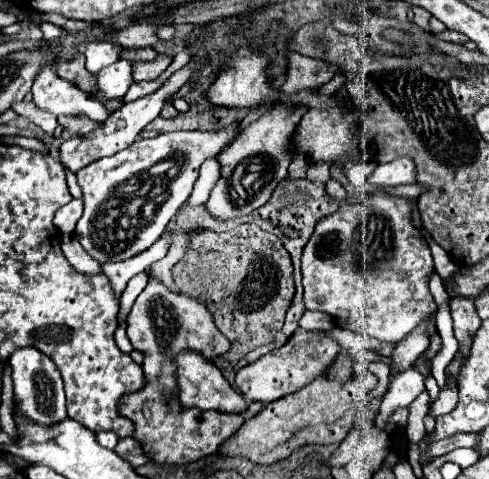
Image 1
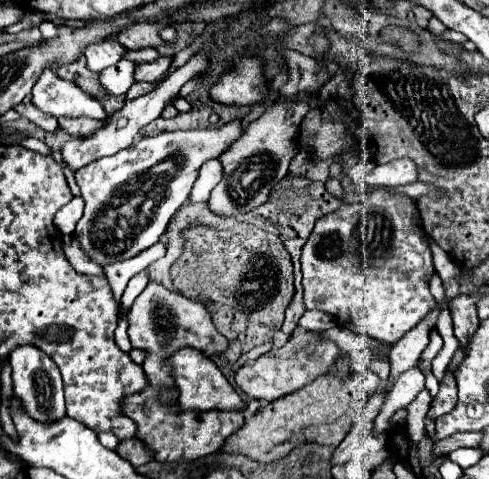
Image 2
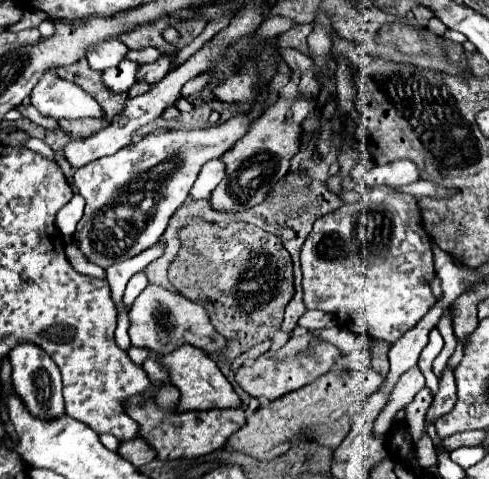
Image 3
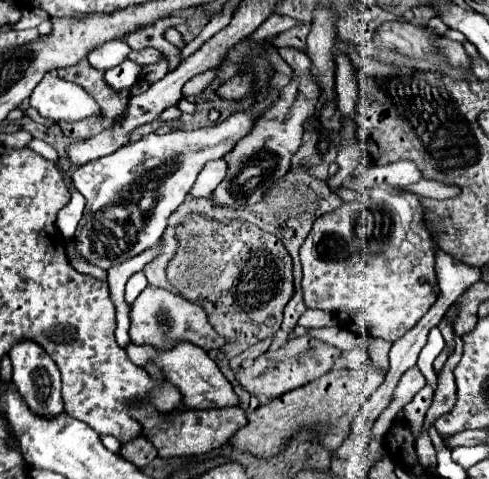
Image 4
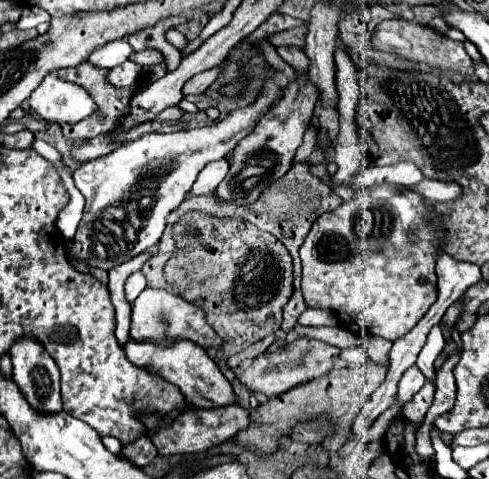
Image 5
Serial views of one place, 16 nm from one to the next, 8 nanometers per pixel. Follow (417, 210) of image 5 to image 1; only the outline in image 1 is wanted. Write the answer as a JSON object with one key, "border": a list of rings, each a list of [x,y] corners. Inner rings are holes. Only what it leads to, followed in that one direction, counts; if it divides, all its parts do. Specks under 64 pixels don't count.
{"border":[[[378,190],[368,194],[362,202],[342,204],[332,216],[320,220],[302,252],[306,308],[334,316],[340,328],[368,334],[392,344],[412,332],[430,312],[436,310],[436,302],[428,290],[428,280],[434,272],[432,252],[424,234],[414,226],[412,212],[414,208],[410,198]]]}

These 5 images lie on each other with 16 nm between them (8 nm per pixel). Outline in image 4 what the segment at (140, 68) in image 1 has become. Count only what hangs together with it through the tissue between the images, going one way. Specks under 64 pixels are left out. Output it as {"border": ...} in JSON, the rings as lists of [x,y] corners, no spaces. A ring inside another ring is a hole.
{"border":[[[162,58],[158,64],[144,66],[144,68],[142,68],[142,72],[140,72],[140,80],[156,82],[156,80],[160,80],[166,72],[168,72],[168,64],[166,64],[166,58]]]}

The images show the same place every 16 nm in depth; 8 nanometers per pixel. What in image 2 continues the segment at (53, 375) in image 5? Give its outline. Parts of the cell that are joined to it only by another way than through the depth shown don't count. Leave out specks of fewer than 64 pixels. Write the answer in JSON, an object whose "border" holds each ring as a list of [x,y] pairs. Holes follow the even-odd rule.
{"border":[[[32,344],[18,346],[10,354],[10,364],[12,364],[12,382],[14,382],[14,394],[20,398],[22,408],[32,414],[32,418],[40,422],[52,422],[62,416],[66,416],[64,408],[64,394],[62,394],[62,378],[60,370],[54,364],[54,360],[48,358],[40,348]]]}

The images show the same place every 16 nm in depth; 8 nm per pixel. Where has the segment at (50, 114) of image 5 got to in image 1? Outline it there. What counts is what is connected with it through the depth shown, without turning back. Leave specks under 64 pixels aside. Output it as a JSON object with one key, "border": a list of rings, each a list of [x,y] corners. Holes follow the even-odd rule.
{"border":[[[44,66],[40,76],[32,86],[32,102],[54,116],[88,116],[92,120],[104,122],[108,118],[106,108],[84,94],[78,86],[56,76],[52,66]]]}

